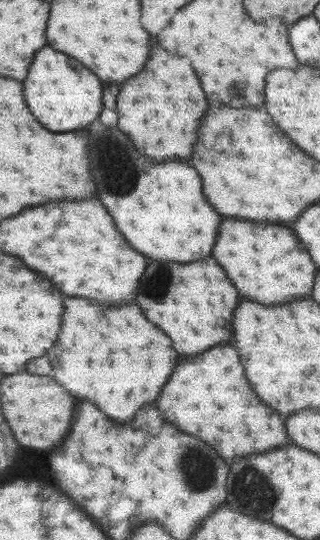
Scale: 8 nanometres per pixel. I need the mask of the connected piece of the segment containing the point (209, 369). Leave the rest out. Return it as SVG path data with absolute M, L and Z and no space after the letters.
M217 346L201 356L181 358L181 364L173 370L173 380L169 380L165 392L157 398L157 408L161 408L177 428L185 428L191 436L209 440L209 444L213 444L213 448L217 448L217 452L227 460L241 458L241 454L249 456L253 452L267 452L273 446L287 444L287 432L279 412L265 406L251 390L239 354L231 346Z

